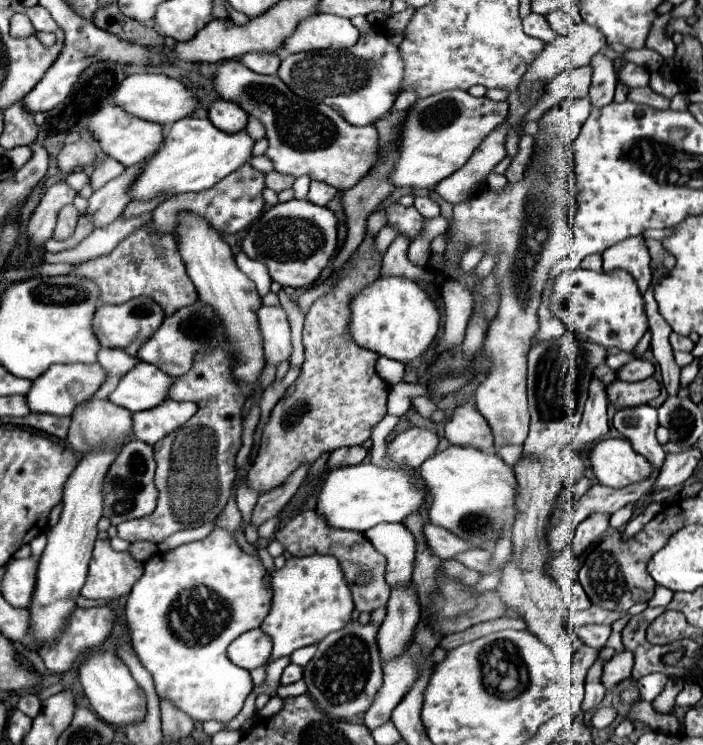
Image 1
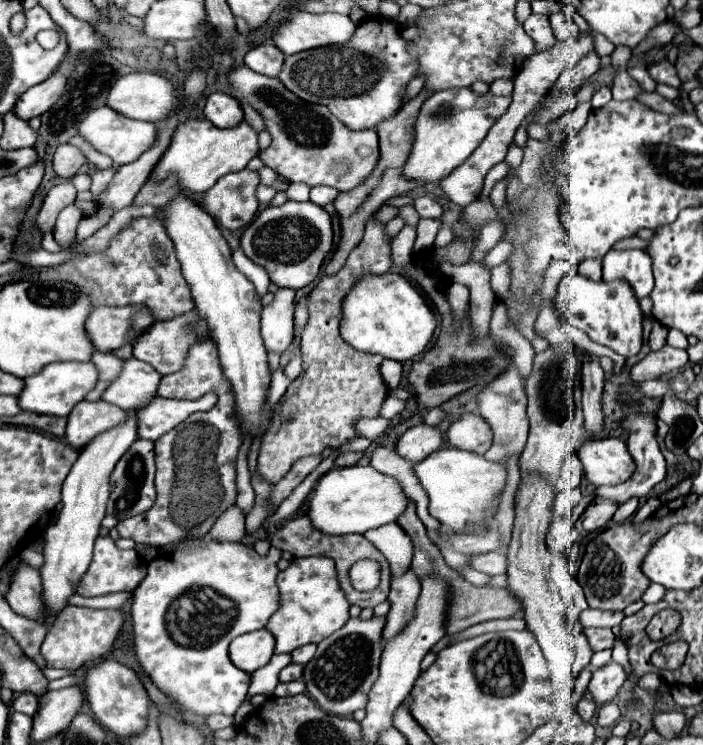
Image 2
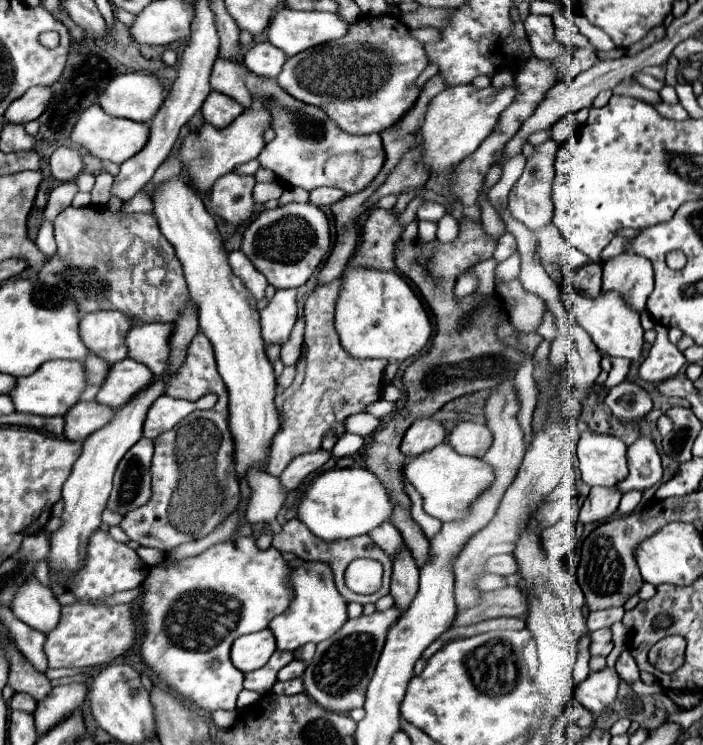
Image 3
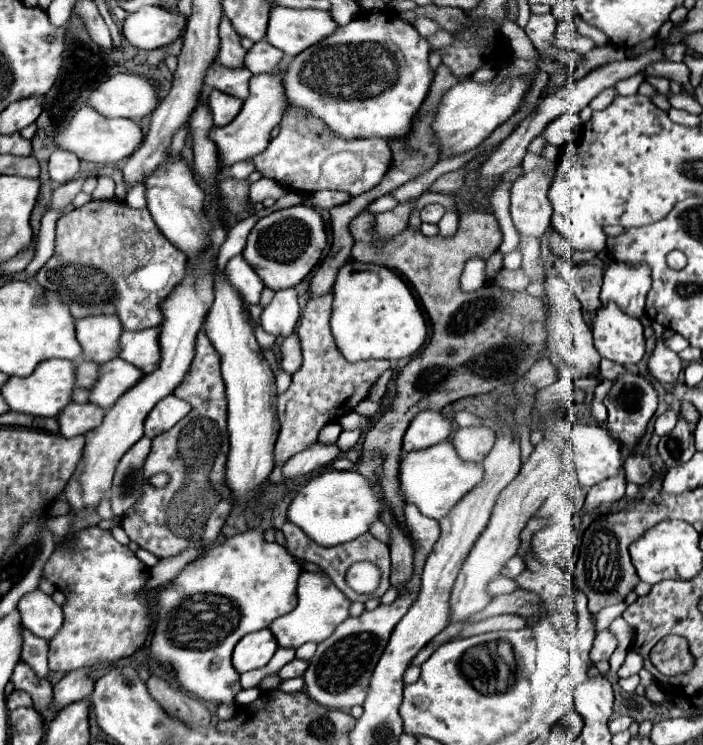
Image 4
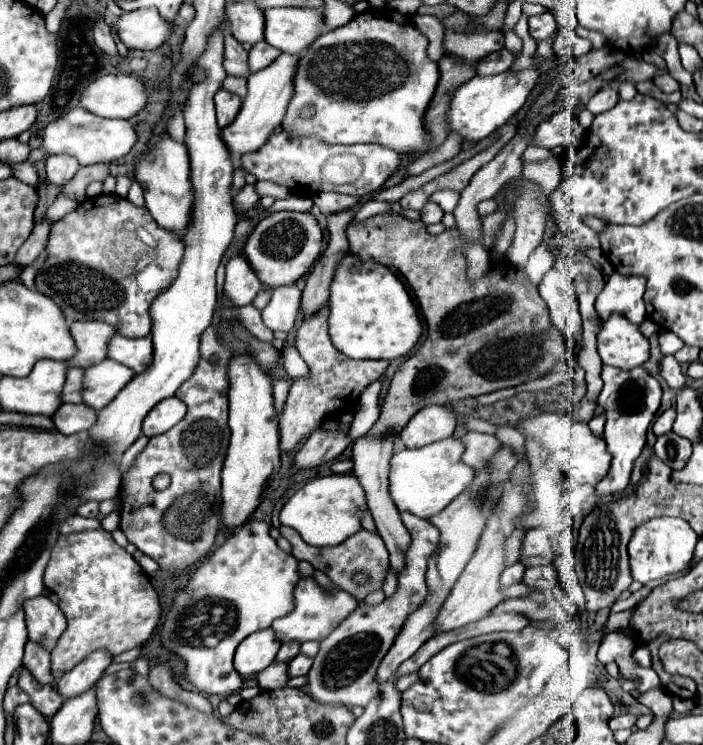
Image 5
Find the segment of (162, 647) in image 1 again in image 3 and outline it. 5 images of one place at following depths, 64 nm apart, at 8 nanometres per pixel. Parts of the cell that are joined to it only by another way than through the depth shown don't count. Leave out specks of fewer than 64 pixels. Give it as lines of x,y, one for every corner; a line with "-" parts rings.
236,538
230,544
214,544
198,556
174,560
168,566
152,566
142,584
140,656
144,664
180,698
190,700
198,708
208,712
236,710
238,694
244,690
244,674
230,662
230,646
242,634
268,628
270,620
284,612
292,600
292,592
288,592
288,572
290,568
282,554
272,546
268,550
258,550
254,538

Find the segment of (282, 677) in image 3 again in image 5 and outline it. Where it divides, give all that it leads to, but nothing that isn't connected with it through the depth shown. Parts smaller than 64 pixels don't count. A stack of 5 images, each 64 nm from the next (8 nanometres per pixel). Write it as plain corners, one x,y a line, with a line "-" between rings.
298,654
298,656
296,656
294,660
290,660
290,664
288,664
288,676
290,676
290,678
294,678
294,676
306,676
310,666
312,666
312,658

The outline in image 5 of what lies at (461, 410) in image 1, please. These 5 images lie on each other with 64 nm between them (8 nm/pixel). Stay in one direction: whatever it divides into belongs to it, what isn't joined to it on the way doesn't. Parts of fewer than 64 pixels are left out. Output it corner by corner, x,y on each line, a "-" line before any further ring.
466,432
460,440
464,444
464,462
476,470
482,470
482,466
488,462
488,456
492,456
492,452
496,452
500,446
496,436
482,432

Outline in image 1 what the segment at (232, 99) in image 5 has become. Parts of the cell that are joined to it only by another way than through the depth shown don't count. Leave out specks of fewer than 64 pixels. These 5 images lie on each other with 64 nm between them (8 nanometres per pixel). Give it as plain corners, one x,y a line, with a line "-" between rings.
216,98
210,108
208,108
208,118
210,122
222,130
222,132
240,132
246,128
248,124
248,114
234,102
228,102
228,100
220,100

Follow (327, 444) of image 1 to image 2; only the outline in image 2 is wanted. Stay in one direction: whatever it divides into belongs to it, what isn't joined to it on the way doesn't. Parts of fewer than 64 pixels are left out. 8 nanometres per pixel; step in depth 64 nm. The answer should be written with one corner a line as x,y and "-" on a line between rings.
372,216
366,224
366,232
364,232
362,242
356,246
356,250
352,250
352,254
348,256
344,268
336,276
324,276
320,280
320,284
312,290
312,296
310,296
310,302
308,302
310,318
308,318
308,322
304,326
304,332
302,332
302,358
304,358
302,380
298,376
290,384
286,394
280,398
278,406
274,406
272,424
266,430
264,438
262,438
262,448
260,448
260,456
258,456
256,472
264,480
268,480
270,484
280,482
280,478
284,478
288,474
288,470
292,468
292,464
296,460
300,460
304,456
318,456
324,448
336,450
342,444
358,438
360,434
356,432
356,420
380,416
382,402
388,396
388,386
386,386
386,382
382,380
382,376
378,372
378,366
380,366
382,358
378,354
358,352
350,344
344,344
344,338
340,336
340,318
342,318
342,300
352,290
352,286
366,274
384,274
384,272
388,272
390,266
392,266
390,240
384,236
384,224
376,222
376,218

